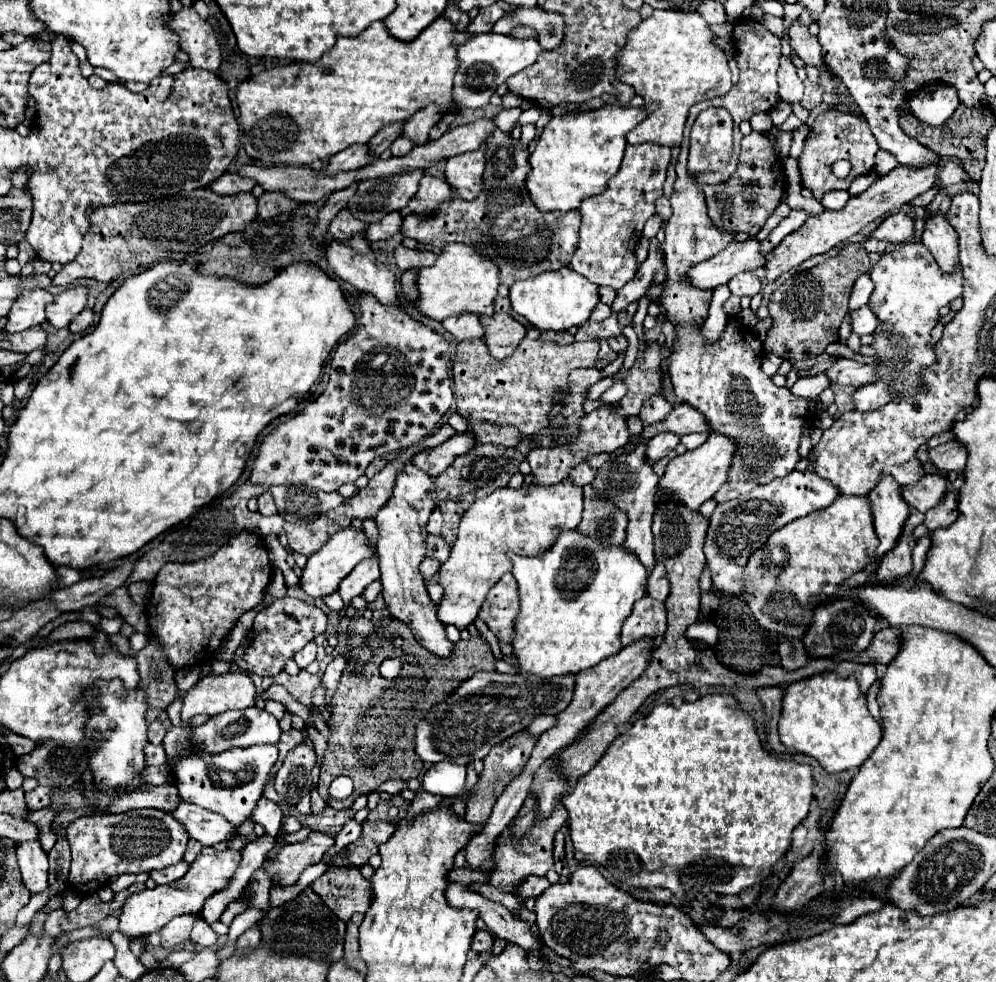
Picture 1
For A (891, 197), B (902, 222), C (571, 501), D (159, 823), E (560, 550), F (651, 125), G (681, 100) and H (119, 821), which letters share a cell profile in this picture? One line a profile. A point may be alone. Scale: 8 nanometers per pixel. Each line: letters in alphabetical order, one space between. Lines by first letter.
A
B
C
D H
E
F G

